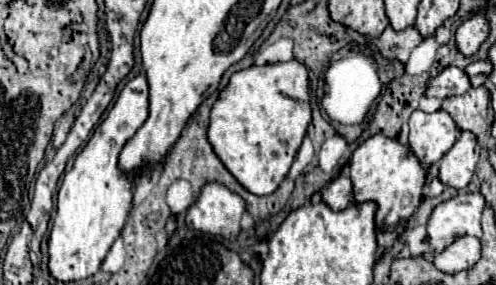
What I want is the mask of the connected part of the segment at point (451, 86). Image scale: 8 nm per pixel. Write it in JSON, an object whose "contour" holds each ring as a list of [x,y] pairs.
{"contour":[[[449,66],[437,78],[429,80],[425,96],[445,98],[445,96],[455,96],[455,94],[465,94],[469,88],[471,84],[469,84],[469,76],[465,76],[465,70],[457,66]]]}

